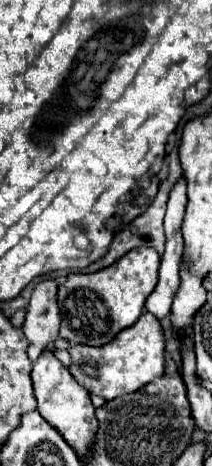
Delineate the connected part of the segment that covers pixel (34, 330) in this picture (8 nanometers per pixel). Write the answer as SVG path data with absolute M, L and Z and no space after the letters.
M41 281L29 299L25 313L23 333L29 341L31 361L37 361L41 351L45 351L59 337L59 307L57 307L57 283Z

